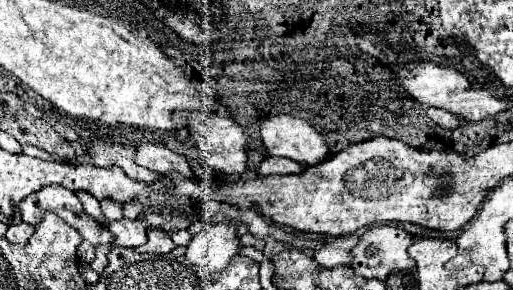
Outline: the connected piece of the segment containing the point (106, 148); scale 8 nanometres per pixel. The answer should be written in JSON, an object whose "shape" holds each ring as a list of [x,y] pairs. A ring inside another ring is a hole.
{"shape":[[[94,140],[94,142],[86,144],[86,152],[92,158],[90,164],[94,164],[98,168],[120,166],[130,178],[146,182],[146,184],[162,180],[160,174],[150,172],[148,168],[134,164],[134,148],[130,148],[130,146],[124,148],[122,144],[112,144],[112,142],[106,142],[106,140]]]}

